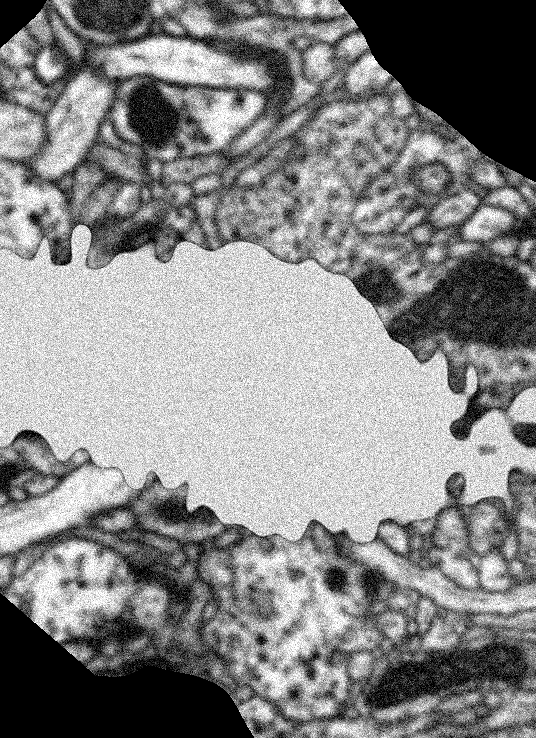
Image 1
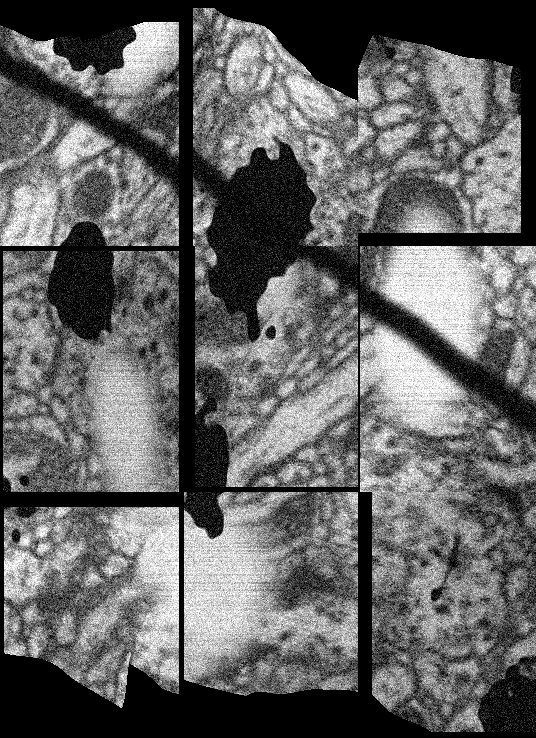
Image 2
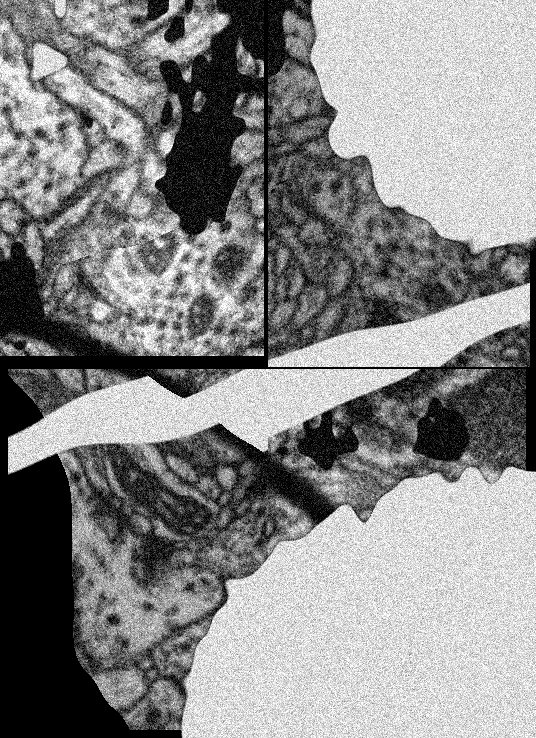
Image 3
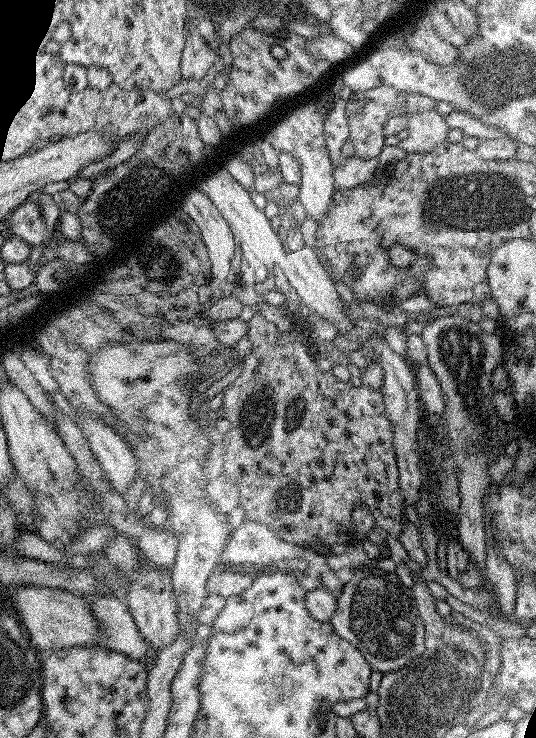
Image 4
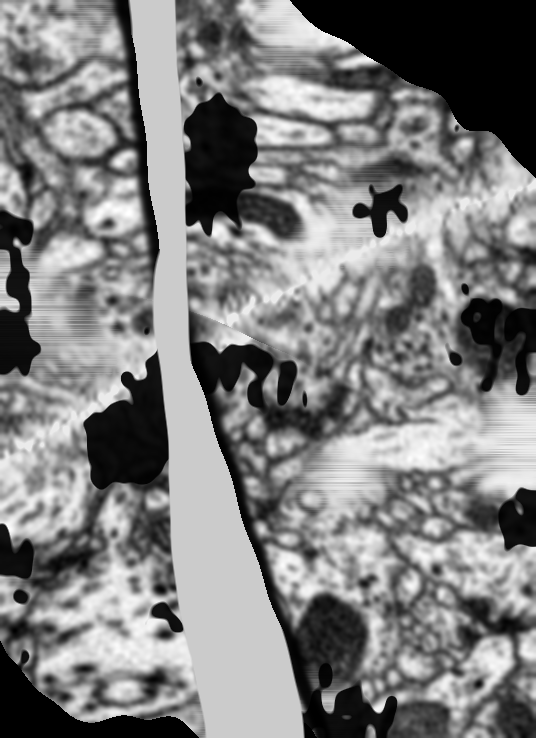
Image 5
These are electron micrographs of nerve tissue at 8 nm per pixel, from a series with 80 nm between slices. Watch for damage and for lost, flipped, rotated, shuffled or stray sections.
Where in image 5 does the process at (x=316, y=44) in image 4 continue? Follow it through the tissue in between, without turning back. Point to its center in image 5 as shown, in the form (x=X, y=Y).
(x=535, y=645)

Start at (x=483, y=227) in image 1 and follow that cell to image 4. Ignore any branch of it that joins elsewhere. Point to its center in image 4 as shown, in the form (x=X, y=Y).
(x=23, y=221)

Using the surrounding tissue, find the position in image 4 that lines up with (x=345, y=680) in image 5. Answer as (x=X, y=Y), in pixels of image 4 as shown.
(x=496, y=170)

